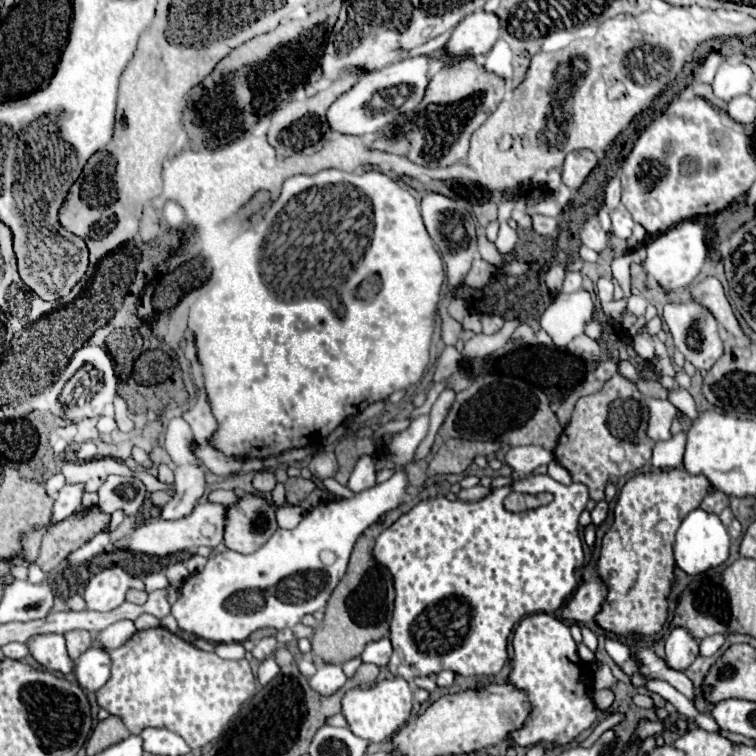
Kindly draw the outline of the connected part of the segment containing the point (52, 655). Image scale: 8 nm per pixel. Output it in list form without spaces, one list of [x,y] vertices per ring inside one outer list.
[[[42,634],[28,640],[30,654],[50,672],[62,672],[64,676],[74,672],[74,662],[68,656],[62,634]]]

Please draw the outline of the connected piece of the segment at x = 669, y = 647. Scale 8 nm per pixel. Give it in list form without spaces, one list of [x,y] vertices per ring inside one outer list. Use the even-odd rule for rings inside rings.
[[[674,628],[666,638],[666,664],[676,672],[686,672],[698,656],[698,642],[684,628]]]

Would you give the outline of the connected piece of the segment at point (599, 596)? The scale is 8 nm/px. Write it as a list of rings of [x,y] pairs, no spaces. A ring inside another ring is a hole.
[[[602,580],[584,582],[574,590],[570,600],[562,606],[560,618],[582,626],[592,626],[594,616],[600,610],[604,598],[606,598],[606,586],[602,584]]]

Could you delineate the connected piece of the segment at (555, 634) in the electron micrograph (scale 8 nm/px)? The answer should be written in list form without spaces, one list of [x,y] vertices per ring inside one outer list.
[[[530,614],[514,630],[511,644],[514,646],[514,658],[506,682],[528,696],[530,716],[522,728],[508,734],[508,740],[522,748],[542,742],[552,742],[552,746],[566,746],[574,742],[596,722],[598,712],[590,698],[592,684],[570,636],[570,626],[550,614]]]

